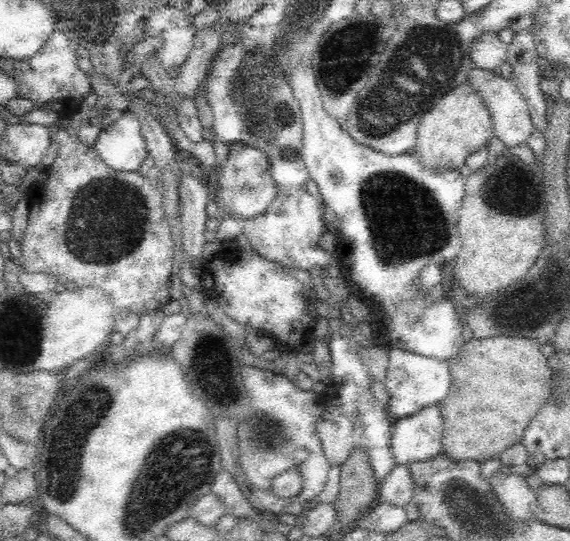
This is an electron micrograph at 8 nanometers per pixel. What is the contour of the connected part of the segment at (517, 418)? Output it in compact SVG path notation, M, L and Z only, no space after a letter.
M499 335L485 340L472 337L465 341L459 354L448 360L451 375L449 396L438 404L443 417L441 453L453 461L475 460L481 464L521 443L529 420L552 392L554 372L547 360L541 353L541 344L531 338Z

